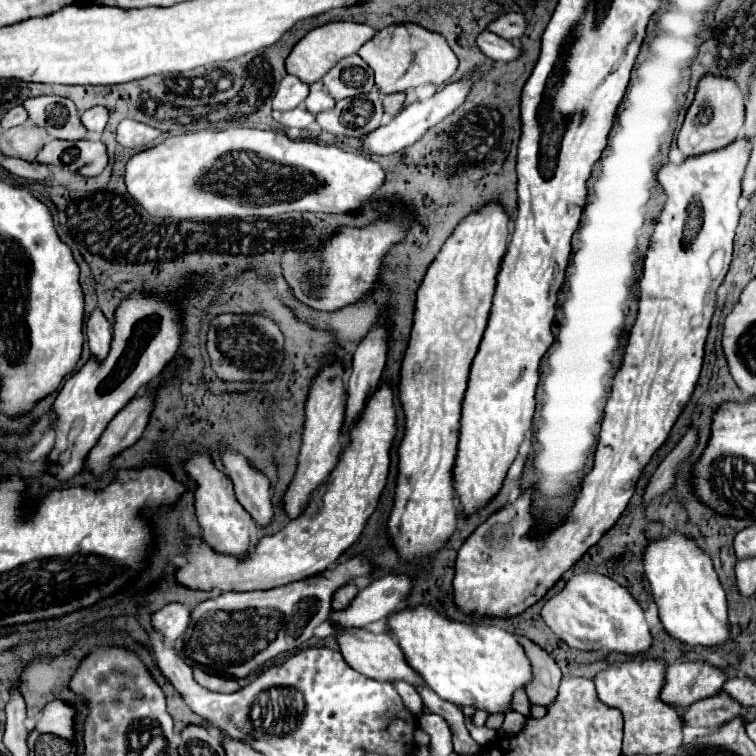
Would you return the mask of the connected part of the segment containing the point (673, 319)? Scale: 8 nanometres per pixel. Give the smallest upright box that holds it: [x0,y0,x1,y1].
[452,135,752,617]

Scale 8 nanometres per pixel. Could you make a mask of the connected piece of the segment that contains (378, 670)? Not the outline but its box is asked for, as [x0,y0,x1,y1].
[336,629,424,687]

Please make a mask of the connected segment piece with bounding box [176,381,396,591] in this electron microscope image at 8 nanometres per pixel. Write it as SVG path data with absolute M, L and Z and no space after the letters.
M380 381L376 393L370 397L360 421L354 425L352 429L352 437L350 437L350 445L344 447L344 453L338 461L338 465L334 467L334 471L330 473L328 481L322 483L322 487L312 495L312 501L308 503L308 507L302 511L300 517L292 519L282 531L264 537L258 547L254 551L250 551L250 555L242 561L228 557L228 555L220 555L216 551L212 551L208 545L204 545L200 539L192 539L190 547L186 547L186 565L182 565L176 573L178 581L188 587L188 589L218 589L218 591L256 591L256 589L272 589L272 587L280 587L286 583L292 583L296 579L306 579L312 575L322 573L324 569L328 569L362 533L366 519L372 515L372 511L376 509L378 497L386 485L386 475L388 475L388 465L390 465L390 445L392 439L396 435L396 411L392 407L392 391L388 387L386 381Z

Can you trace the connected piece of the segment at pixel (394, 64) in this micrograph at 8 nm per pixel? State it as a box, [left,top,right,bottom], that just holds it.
[358,23,458,93]

